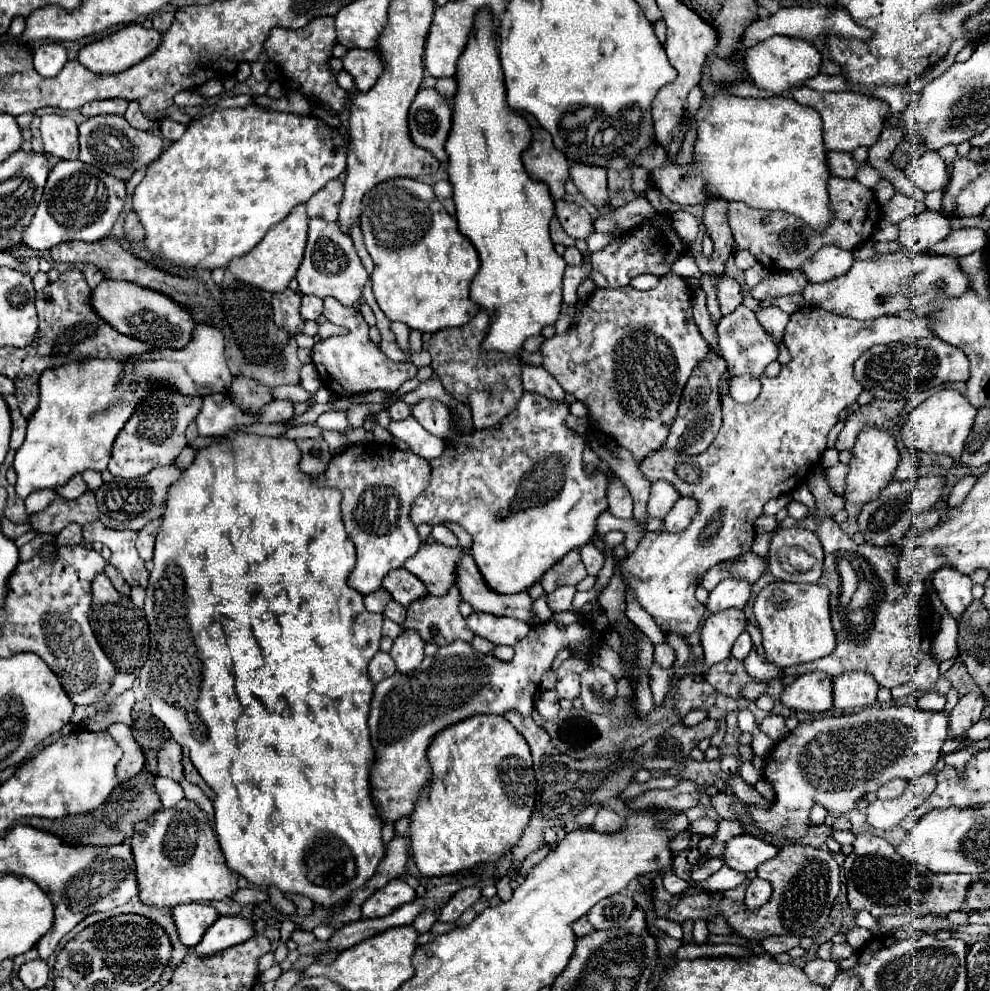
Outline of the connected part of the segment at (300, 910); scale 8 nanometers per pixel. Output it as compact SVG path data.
M284 894L284 896L298 906L296 908L296 914L298 916L308 916L312 912L312 900L308 900L306 896L288 896L288 894Z

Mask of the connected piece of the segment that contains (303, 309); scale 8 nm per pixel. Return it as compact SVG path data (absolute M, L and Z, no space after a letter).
M302 296L302 306L300 306L300 316L308 320L318 320L322 314L322 300L316 296Z

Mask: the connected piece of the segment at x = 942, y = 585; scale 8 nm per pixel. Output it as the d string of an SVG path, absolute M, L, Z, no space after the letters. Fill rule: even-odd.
M940 568L932 574L932 584L946 606L948 614L954 620L960 620L960 614L966 612L968 604L972 604L972 582L968 576L962 576L954 568Z

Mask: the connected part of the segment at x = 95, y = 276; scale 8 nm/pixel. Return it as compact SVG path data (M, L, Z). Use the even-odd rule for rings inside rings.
M84 264L82 274L84 274L84 278L86 278L86 282L88 282L88 286L90 286L90 288L94 288L98 282L102 282L102 280L104 280L104 276L102 276L102 274L98 272L98 268L96 268L96 266L92 266L92 264Z

